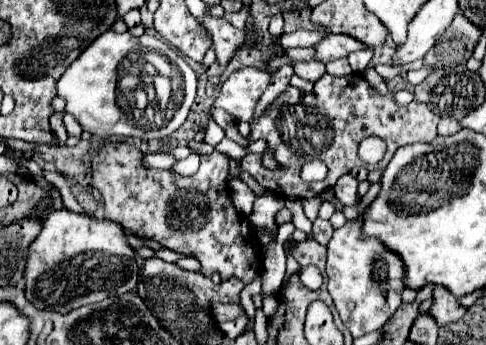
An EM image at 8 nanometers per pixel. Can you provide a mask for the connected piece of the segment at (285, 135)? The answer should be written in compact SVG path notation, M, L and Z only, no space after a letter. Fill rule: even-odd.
M323 74L311 92L303 92L299 88L289 86L277 104L261 116L257 122L257 128L251 128L253 140L265 138L267 148L273 148L273 154L285 168L281 172L265 172L261 168L261 154L245 154L241 160L243 168L267 190L279 196L299 196L299 198L311 198L317 196L323 188L333 188L333 184L339 180L339 176L347 174L355 166L363 166L363 162L357 156L357 146L365 136L381 136L387 142L385 158L369 168L369 170L383 170L393 152L407 144L417 142L431 142L437 138L437 124L439 116L429 110L425 104L413 100L409 106L397 106L393 102L393 94L379 94L369 86L369 82L361 76L331 76ZM309 160L323 160L329 166L329 174L323 182L301 182L299 170Z

